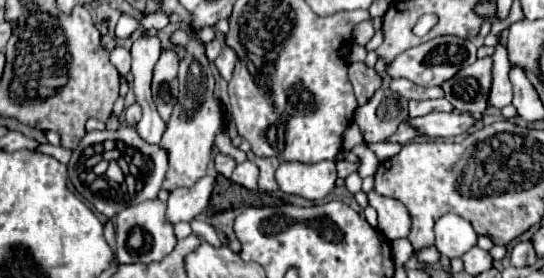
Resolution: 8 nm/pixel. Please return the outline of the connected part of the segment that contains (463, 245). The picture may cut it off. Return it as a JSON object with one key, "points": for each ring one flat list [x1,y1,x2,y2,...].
{"points":[[442,215,436,221,436,247,444,257,462,257,466,251,470,251,476,241,478,233,474,231,472,223,458,215]]}

